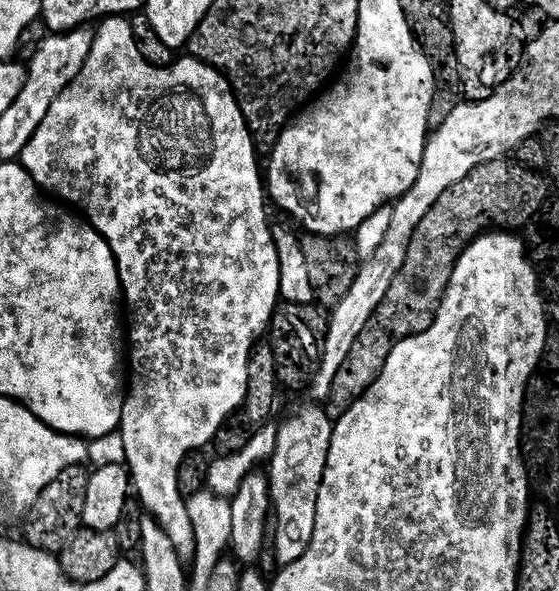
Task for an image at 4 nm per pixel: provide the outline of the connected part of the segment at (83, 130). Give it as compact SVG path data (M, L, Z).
M108 17L98 24L95 31L95 40L93 41L93 49L89 53L89 61L85 61L85 65L81 69L81 73L77 73L75 80L70 83L69 86L61 93L61 97L57 97L57 101L53 101L53 105L49 105L49 113L45 113L45 121L41 121L41 126L37 129L37 133L33 133L33 141L29 141L29 145L25 145L21 156L21 162L23 168L33 177L33 181L44 192L50 193L52 196L60 195L64 199L64 204L70 205L72 208L80 207L84 211L82 214L85 216L86 222L90 223L95 230L99 231L104 237L105 241L111 247L112 253L115 255L115 264L119 266L119 280L123 286L123 299L125 300L125 307L131 310L131 319L129 315L129 394L123 400L123 421L121 424L121 432L125 441L125 457L126 468L130 474L133 484L134 494L137 496L138 502L141 504L142 510L147 512L156 523L159 523L165 533L169 537L169 541L173 541L173 545L177 549L179 558L187 561L194 556L197 550L197 544L195 542L195 526L193 521L189 517L189 509L187 508L187 499L181 493L179 488L179 482L177 481L177 473L181 469L181 461L185 461L185 457L192 453L198 452L203 449L203 446L207 442L214 440L216 436L224 430L223 422L230 417L231 414L238 412L242 408L243 404L247 401L247 386L249 385L249 361L251 351L254 349L255 344L260 342L261 336L259 335L268 330L271 326L271 316L274 315L276 307L281 302L279 281L282 278L282 269L280 267L278 250L275 248L275 241L272 235L272 224L267 224L267 207L269 208L269 199L265 194L265 179L261 174L261 167L259 171L259 159L255 156L255 150L257 150L257 144L251 134L250 129L247 127L245 117L241 113L239 108L239 102L235 99L235 94L231 91L231 84L228 83L226 77L216 71L214 67L210 67L208 63L202 63L199 59L192 59L190 57L180 58L178 61L171 64L170 67L154 67L154 65L145 58L139 48L139 40L135 38L133 29L131 28L131 19L127 17Z

